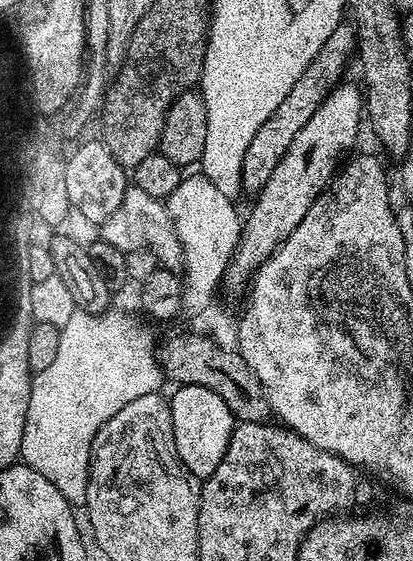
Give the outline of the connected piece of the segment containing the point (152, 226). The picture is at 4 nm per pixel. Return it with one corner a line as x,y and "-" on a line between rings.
127,185
124,200
120,200
120,208
108,216
108,220
100,223
101,241
112,244
112,248
120,248
127,255
139,252
152,253
156,256
159,267
163,270
182,270
182,245
176,236
176,228
166,211
166,202
156,196
148,196
139,186

